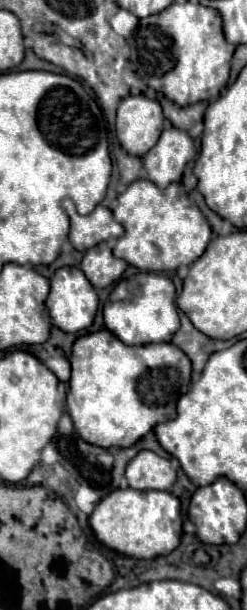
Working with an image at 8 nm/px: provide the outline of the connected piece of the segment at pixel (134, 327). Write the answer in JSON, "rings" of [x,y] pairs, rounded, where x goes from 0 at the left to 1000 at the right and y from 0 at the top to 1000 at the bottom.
{"rings":[[[555,448],[538,454],[490,457],[441,480],[417,523],[425,536],[506,559],[506,566],[595,566],[595,562],[668,562],[692,559],[692,549],[725,539],[725,513],[709,503],[709,467],[684,454],[628,448]]]}

